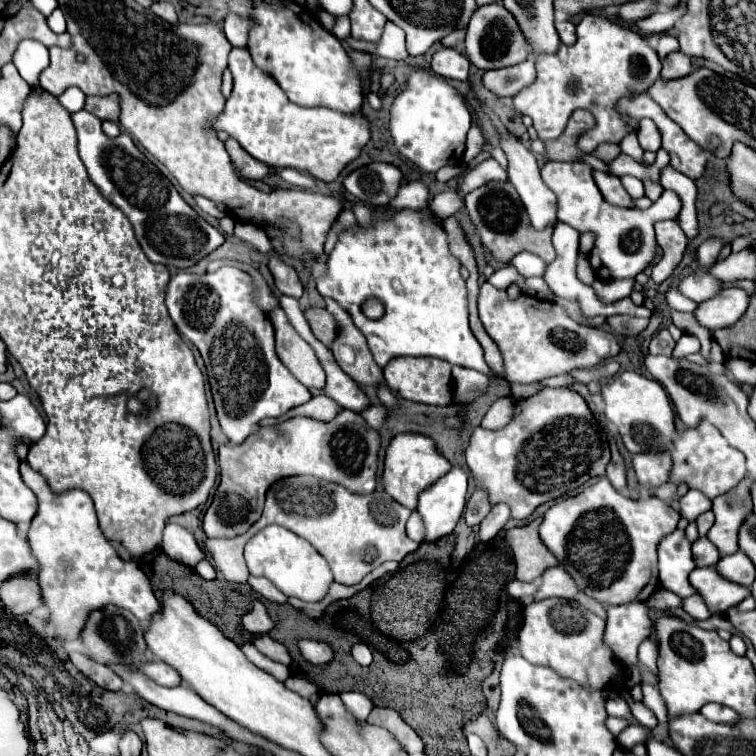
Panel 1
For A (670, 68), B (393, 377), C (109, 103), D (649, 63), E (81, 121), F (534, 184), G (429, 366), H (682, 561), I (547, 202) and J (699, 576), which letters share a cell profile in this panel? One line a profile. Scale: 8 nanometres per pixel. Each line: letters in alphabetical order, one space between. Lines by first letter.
A
B G
C
D
E
F I
H
J

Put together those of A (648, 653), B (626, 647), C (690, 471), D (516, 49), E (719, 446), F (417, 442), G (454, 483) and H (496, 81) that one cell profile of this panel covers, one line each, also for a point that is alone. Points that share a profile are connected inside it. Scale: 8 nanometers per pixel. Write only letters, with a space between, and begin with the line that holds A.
A
B
C E
D
F
G
H

